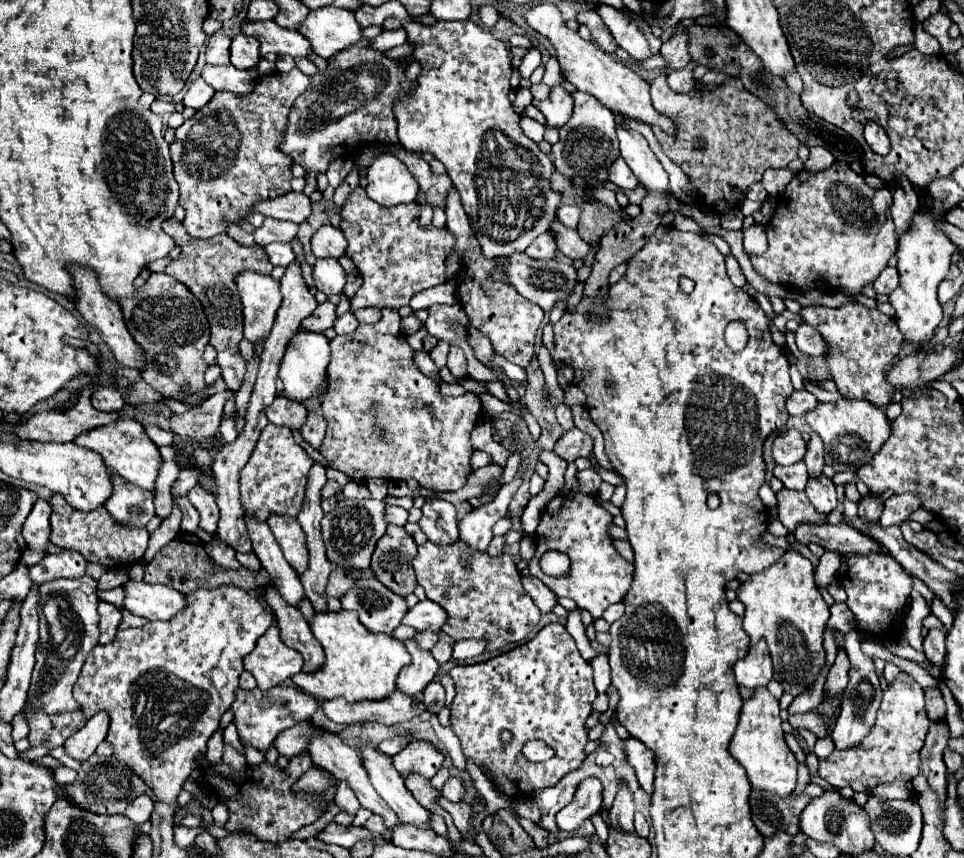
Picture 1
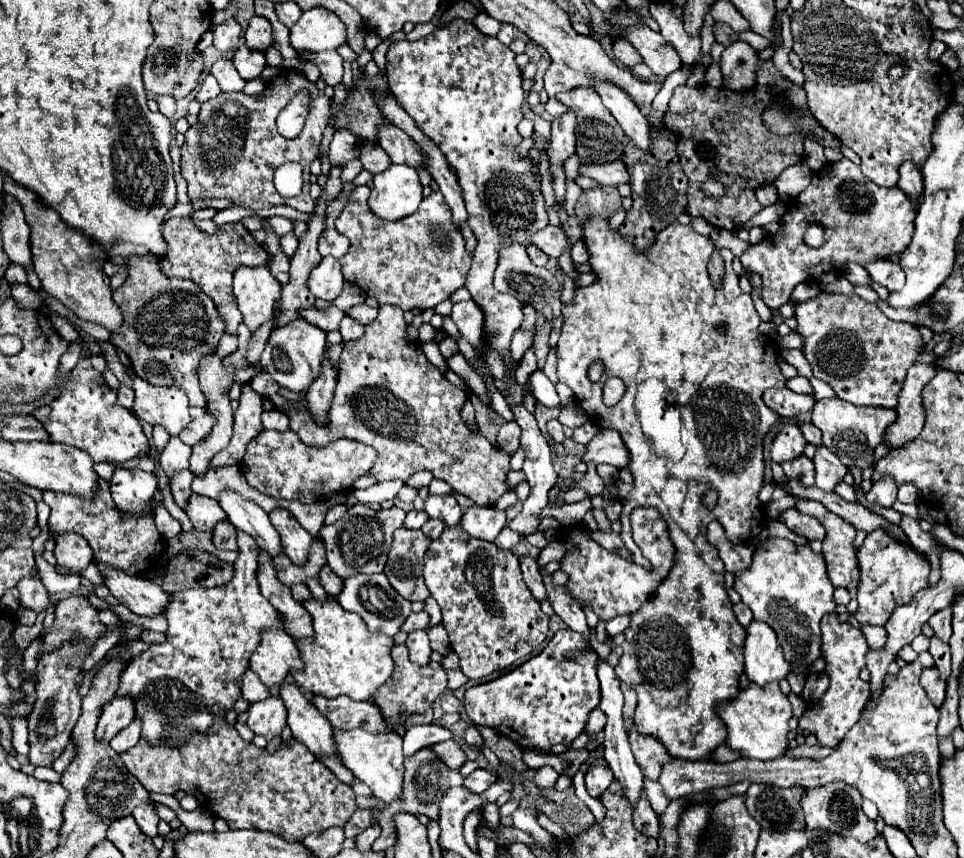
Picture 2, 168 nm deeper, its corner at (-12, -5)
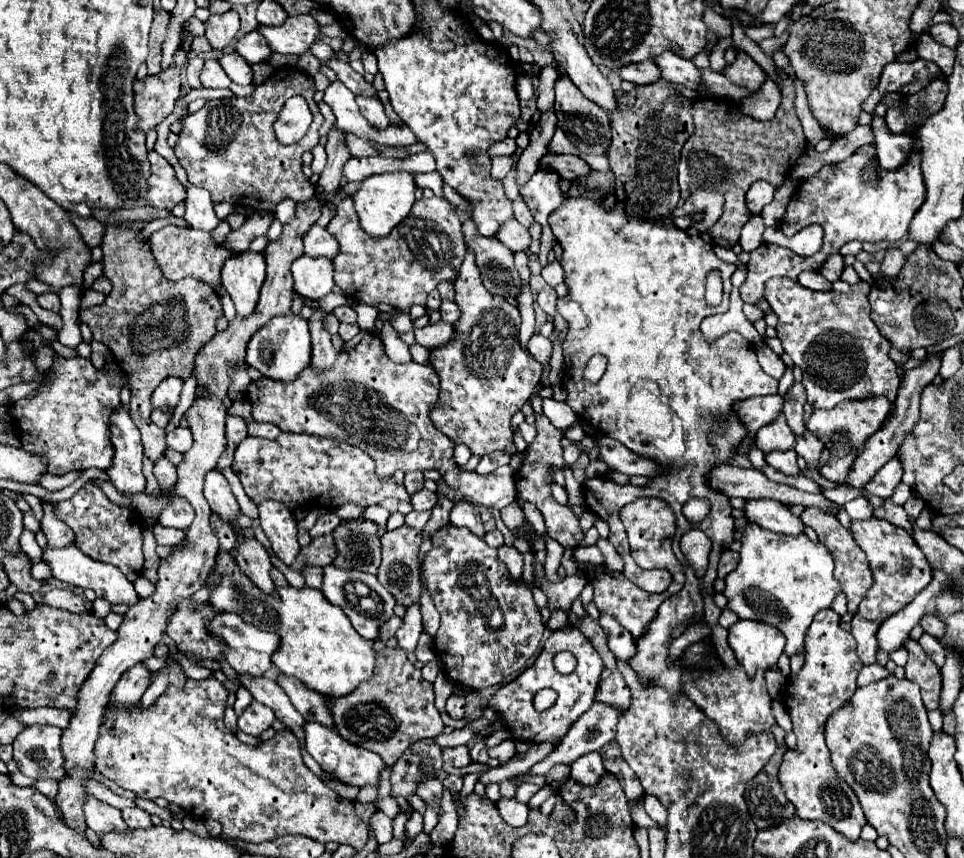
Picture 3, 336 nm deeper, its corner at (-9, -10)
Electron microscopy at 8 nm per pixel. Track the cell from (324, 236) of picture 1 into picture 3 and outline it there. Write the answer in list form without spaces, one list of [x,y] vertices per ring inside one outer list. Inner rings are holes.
[[[320,225],[310,227],[304,235],[304,253],[310,257],[328,257],[332,259],[338,255],[338,241]]]

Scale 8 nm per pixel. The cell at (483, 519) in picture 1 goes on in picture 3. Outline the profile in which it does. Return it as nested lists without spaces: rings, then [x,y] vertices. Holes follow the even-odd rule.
[[[462,501],[462,503],[458,503],[458,505],[454,505],[454,509],[452,509],[452,513],[450,513],[450,523],[454,525],[454,527],[466,527],[466,529],[470,529],[474,535],[478,535],[478,537],[484,537],[484,523],[482,523],[482,519],[480,519],[480,511],[478,511],[478,507],[474,505],[474,503],[470,503],[470,501]]]

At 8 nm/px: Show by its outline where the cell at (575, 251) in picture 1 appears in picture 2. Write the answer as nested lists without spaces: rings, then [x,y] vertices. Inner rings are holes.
[[[545,226],[543,230],[529,236],[529,242],[543,250],[549,258],[557,258],[567,246],[567,236],[559,226]]]

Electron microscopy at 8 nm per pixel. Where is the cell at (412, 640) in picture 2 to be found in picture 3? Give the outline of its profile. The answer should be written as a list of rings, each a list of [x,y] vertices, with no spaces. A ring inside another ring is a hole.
[[[410,605],[404,617],[404,625],[396,631],[398,647],[402,647],[406,653],[414,653],[418,639],[422,633],[422,615],[420,615],[420,605]]]

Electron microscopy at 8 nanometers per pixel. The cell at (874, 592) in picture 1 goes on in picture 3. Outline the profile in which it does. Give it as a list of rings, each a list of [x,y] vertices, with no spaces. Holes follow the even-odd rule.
[[[882,519],[852,521],[852,535],[860,549],[866,553],[874,577],[872,587],[858,607],[858,615],[864,619],[884,621],[892,613],[898,613],[902,607],[906,607],[906,603],[910,603],[910,599],[914,599],[914,595],[932,581],[932,569],[922,555],[922,549],[900,527],[894,527]]]

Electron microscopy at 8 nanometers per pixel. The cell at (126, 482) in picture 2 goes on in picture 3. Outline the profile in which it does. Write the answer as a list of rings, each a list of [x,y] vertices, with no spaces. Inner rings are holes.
[[[122,405],[110,419],[112,445],[114,445],[114,463],[106,471],[112,485],[122,495],[142,493],[146,489],[146,477],[142,473],[142,443],[140,431],[128,415],[128,407]]]

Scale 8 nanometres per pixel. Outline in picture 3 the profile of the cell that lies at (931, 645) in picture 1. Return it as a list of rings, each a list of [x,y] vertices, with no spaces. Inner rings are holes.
[[[924,617],[922,619],[922,623],[920,623],[920,627],[924,629],[924,633],[930,633],[932,637],[936,637],[938,641],[940,641],[940,637],[944,635],[944,623],[938,619],[938,617]]]

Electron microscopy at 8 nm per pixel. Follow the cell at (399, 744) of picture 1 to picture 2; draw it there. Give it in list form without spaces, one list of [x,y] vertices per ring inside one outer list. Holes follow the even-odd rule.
[[[437,722],[421,724],[421,726],[409,726],[409,730],[403,738],[403,754],[409,756],[409,754],[413,754],[425,746],[433,746],[433,744],[445,742],[449,738],[453,738],[451,728],[445,728]]]

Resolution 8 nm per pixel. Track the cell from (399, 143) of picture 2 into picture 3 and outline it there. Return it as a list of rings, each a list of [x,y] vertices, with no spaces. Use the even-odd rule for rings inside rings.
[[[356,97],[356,101],[358,101],[358,107],[360,107],[362,115],[368,119],[368,123],[372,127],[388,127],[390,125],[390,121],[388,121],[388,117],[384,113],[384,107],[382,107],[382,103],[378,99]]]

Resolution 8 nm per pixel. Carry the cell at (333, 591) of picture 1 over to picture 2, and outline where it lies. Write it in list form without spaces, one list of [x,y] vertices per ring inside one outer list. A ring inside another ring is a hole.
[[[323,566],[317,578],[329,596],[337,596],[341,592],[341,578],[337,578],[337,574],[333,574],[333,570],[329,570],[329,566]]]

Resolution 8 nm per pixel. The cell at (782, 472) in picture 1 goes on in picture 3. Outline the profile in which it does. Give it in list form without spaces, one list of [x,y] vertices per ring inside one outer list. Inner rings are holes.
[[[772,451],[766,455],[766,463],[788,477],[798,477],[802,473],[796,463],[796,451]]]

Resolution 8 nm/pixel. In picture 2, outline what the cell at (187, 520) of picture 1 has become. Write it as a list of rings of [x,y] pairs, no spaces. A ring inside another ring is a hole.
[[[179,470],[169,478],[169,486],[173,492],[173,498],[177,502],[177,506],[185,506],[185,502],[191,496],[191,482],[193,482],[193,474],[189,470]]]

